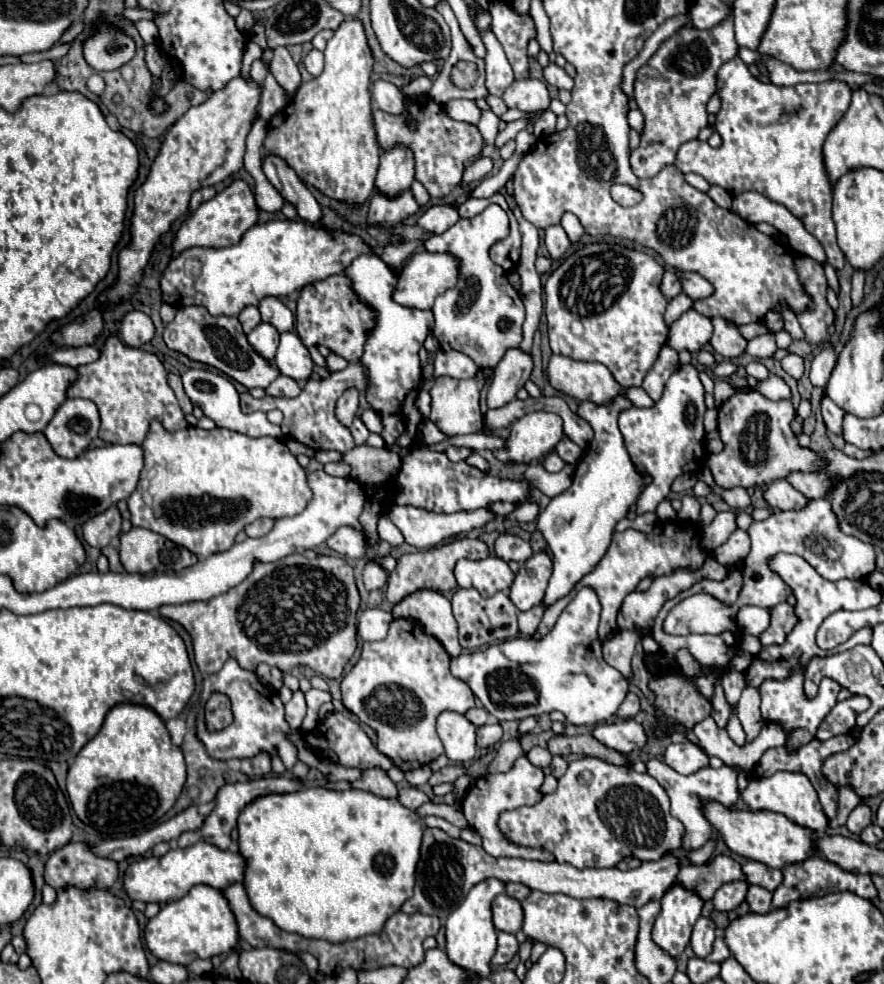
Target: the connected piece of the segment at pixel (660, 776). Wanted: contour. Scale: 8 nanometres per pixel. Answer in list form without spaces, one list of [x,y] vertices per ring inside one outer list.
[[[651,759],[647,763],[647,771],[651,777],[657,779],[657,783],[665,789],[665,793],[671,799],[671,815],[675,819],[679,819],[685,827],[685,835],[683,835],[683,847],[703,847],[703,843],[709,841],[713,827],[711,823],[705,819],[703,807],[705,803],[721,803],[725,807],[733,807],[739,799],[739,789],[737,789],[737,771],[731,771],[731,767],[721,767],[721,769],[711,769],[711,767],[703,767],[697,773],[691,775],[681,775],[675,769],[671,769],[667,763],[661,763],[657,759]]]

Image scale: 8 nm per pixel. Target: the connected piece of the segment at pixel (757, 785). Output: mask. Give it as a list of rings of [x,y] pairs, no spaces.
[[[775,773],[767,779],[751,779],[747,789],[741,793],[743,801],[749,805],[751,811],[775,811],[789,817],[793,823],[799,823],[803,827],[815,829],[817,833],[823,833],[827,829],[827,817],[823,815],[823,809],[819,807],[819,799],[815,795],[815,789],[811,787],[809,779],[799,773]]]

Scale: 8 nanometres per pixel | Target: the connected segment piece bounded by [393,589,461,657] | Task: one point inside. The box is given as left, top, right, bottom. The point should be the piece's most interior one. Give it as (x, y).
(431, 609)

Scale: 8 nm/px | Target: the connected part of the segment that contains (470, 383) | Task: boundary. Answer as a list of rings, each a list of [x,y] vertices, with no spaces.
[[[485,367],[479,369],[471,379],[453,379],[453,377],[437,377],[431,387],[431,421],[443,431],[447,437],[467,435],[467,433],[481,433],[483,429],[483,415],[479,409],[479,395],[493,369]]]

